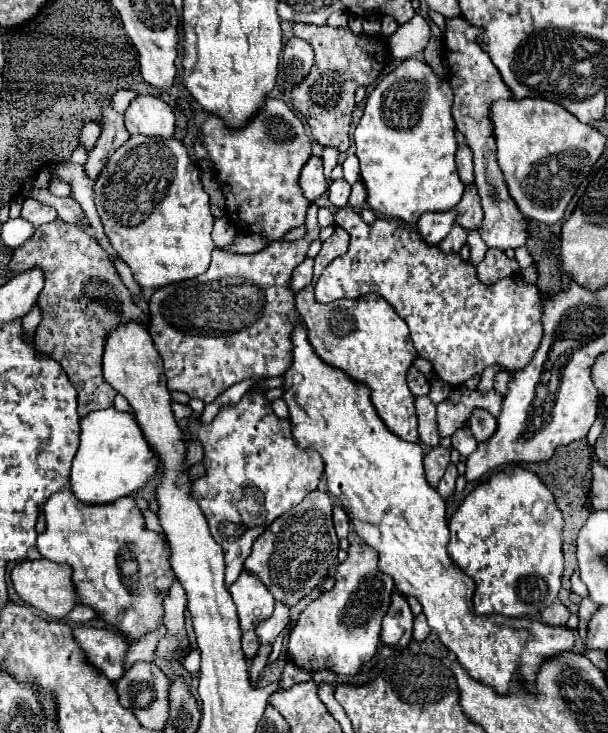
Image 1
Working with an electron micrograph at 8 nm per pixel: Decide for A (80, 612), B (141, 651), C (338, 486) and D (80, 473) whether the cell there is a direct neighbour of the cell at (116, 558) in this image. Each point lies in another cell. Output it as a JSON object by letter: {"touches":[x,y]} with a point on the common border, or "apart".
{"A":{"touches":[90,606]},"B":{"touches":[146,632]},"C":"apart","D":{"touches":[96,504]}}

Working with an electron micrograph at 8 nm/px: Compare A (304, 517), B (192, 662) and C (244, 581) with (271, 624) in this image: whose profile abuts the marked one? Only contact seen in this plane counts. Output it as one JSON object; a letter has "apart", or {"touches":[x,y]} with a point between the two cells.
{"A":{"touches":[283,604]},"B":"apart","C":{"touches":[268,617]}}

